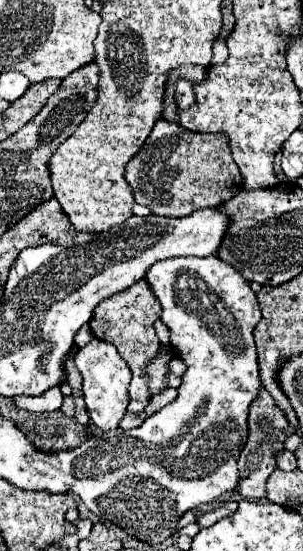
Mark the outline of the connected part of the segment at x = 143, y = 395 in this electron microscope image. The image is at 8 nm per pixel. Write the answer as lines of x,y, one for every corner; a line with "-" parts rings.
140,280
138,284
132,284
130,288
126,288
124,292
118,292
116,296
112,296
108,300
102,300
102,304
96,306
94,316
90,320
90,328
92,328
94,336
114,344
118,348
120,356
126,360
126,364
130,366
130,370
134,374
134,378
130,382
128,412
120,422
122,430
136,428
146,420
144,408
150,400
150,386
146,384
146,364
150,360
154,360
154,356
158,356
160,342
158,342
156,332
154,332
154,322
160,318
160,314
162,314
160,300
154,296
148,282

